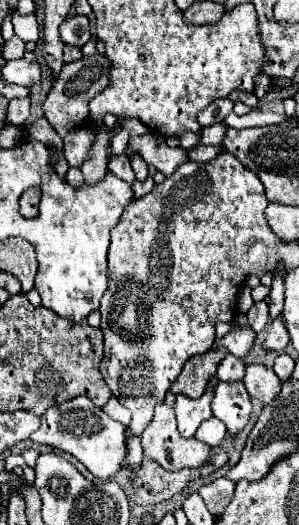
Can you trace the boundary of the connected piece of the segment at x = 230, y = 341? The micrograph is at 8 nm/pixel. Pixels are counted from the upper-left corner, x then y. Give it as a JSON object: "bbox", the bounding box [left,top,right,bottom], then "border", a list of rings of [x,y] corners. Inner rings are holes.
{"bbox":[212,328,256,358],"border":[[[232,328],[224,338],[216,340],[212,348],[220,348],[224,346],[230,354],[242,358],[248,354],[248,350],[252,348],[254,344],[254,338],[256,338],[256,332],[254,330],[240,330],[240,328]]]}

